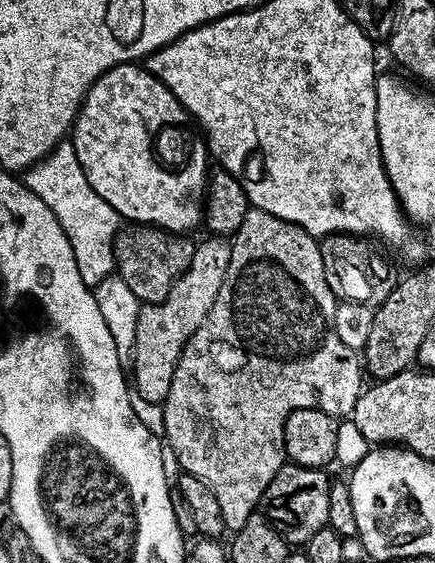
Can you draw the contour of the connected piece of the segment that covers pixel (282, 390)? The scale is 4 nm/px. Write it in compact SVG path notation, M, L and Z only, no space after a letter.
M251 209L247 213L247 217L243 217L243 225L239 225L236 235L232 236L229 248L231 249L231 261L227 265L227 277L223 277L223 289L219 289L219 297L215 297L215 305L211 305L211 313L207 313L203 325L199 325L199 329L195 329L195 333L187 341L187 345L179 357L177 368L175 369L175 377L171 377L171 393L167 393L162 413L163 425L165 426L163 439L167 444L168 450L169 447L173 450L173 455L177 458L178 465L181 466L180 470L186 475L199 477L199 481L203 481L203 485L207 485L207 489L211 489L211 493L215 493L215 498L219 501L219 509L223 509L223 521L225 522L226 528L228 528L230 532L234 532L243 529L243 525L247 525L247 521L258 510L267 485L271 485L271 477L275 477L275 473L279 473L279 469L287 461L285 453L285 422L287 421L287 417L292 411L303 409L301 403L315 403L319 410L323 407L329 407L329 415L334 417L342 417L341 415L346 415L346 417L352 416L355 412L355 401L360 397L363 390L363 382L361 383L361 375L363 377L363 359L358 352L347 349L347 345L343 345L343 341L339 341L339 333L335 333L335 309L337 308L339 300L331 293L331 285L327 285L327 277L323 273L321 249L318 240L314 238L314 236L308 235L303 228L296 227L293 223L283 221L271 213Z

